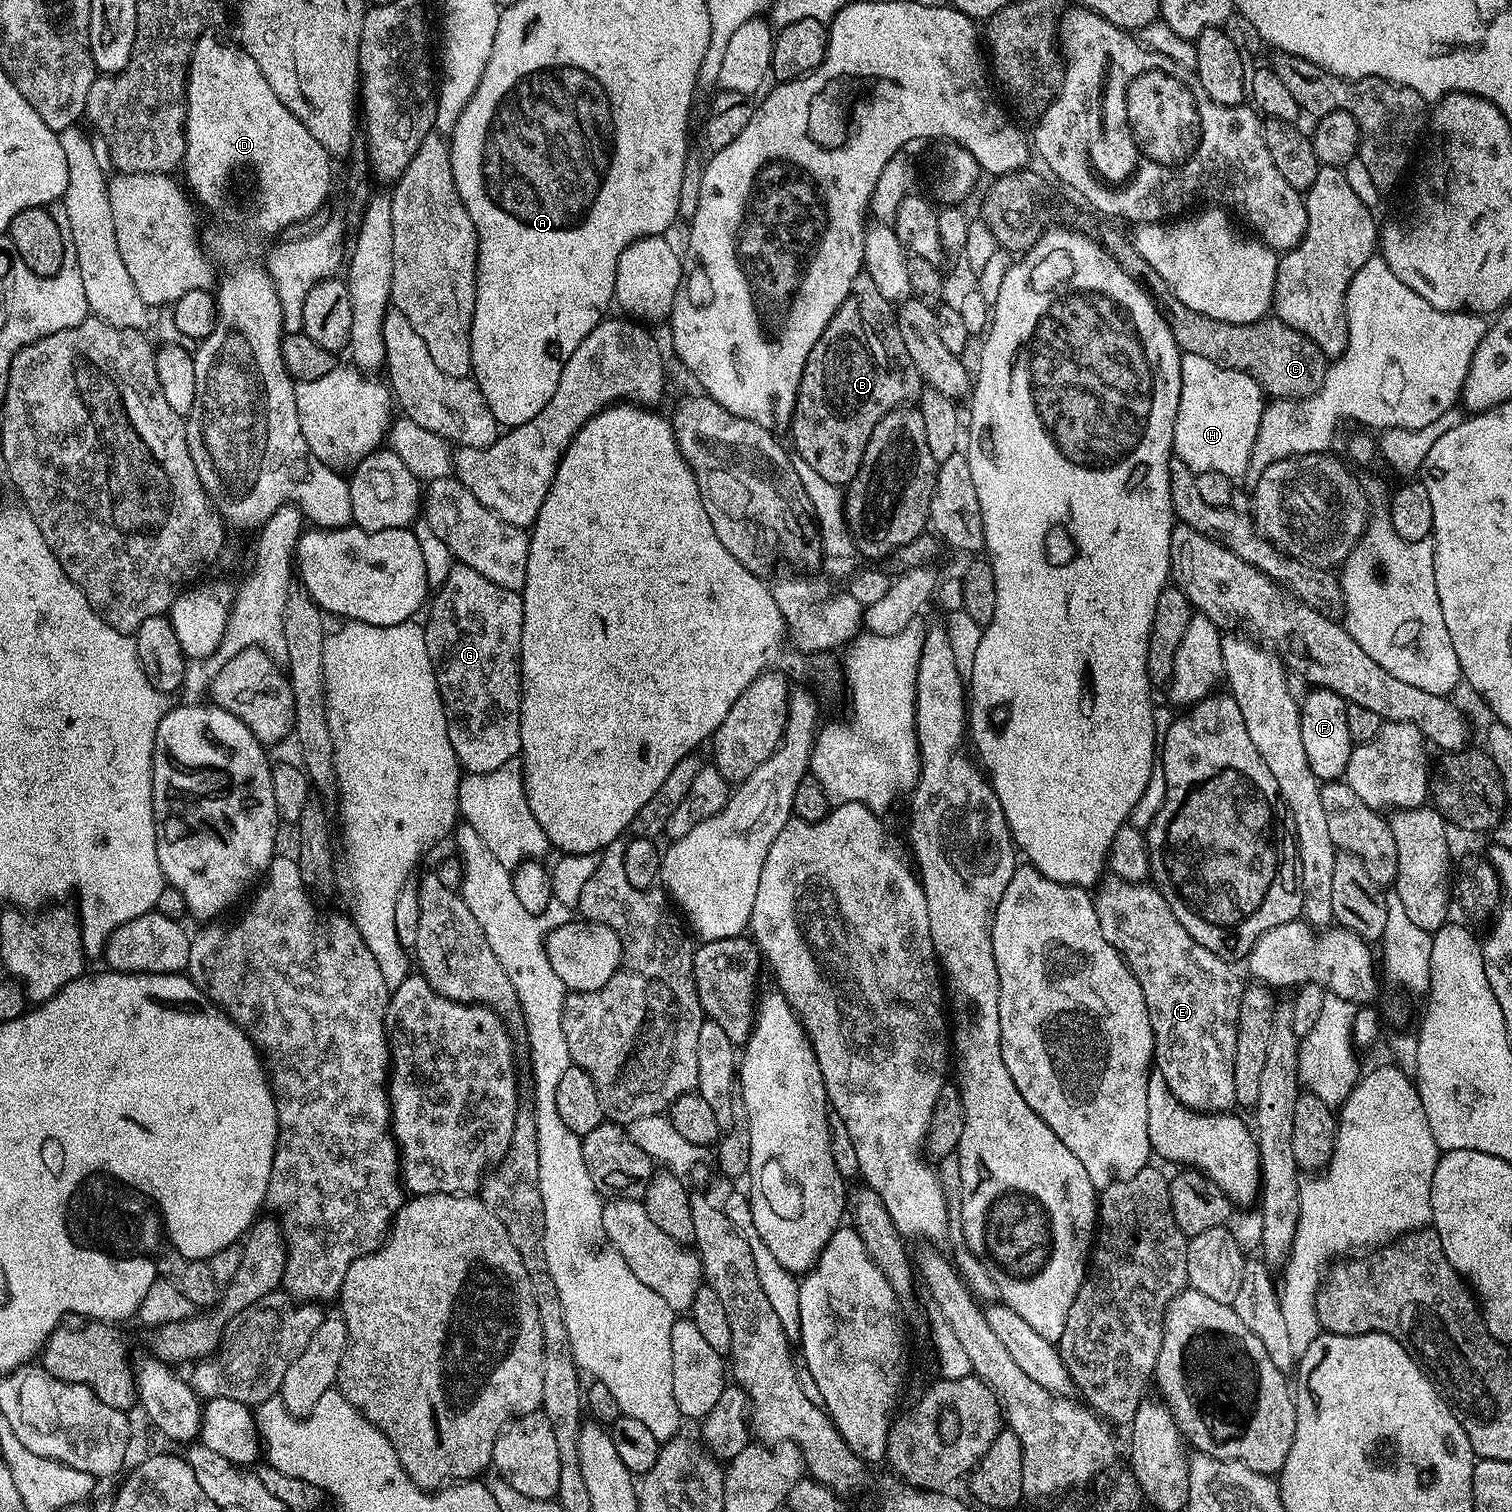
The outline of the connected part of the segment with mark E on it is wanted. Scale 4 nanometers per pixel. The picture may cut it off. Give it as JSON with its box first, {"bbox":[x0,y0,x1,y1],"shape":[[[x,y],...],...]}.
{"bbox":[1094,875,1245,1113],"shape":[[[1109,875],[1101,879],[1094,899],[1106,942],[1120,952],[1134,978],[1138,978],[1138,986],[1142,986],[1156,1043],[1154,1068],[1161,1072],[1178,1103],[1195,1112],[1227,1113],[1236,1104],[1234,1054],[1238,1046],[1240,999],[1245,989],[1239,974],[1232,969],[1235,967],[1206,950],[1206,946],[1194,942],[1194,938],[1186,934],[1186,926],[1174,918],[1174,910],[1170,910],[1166,898],[1151,883],[1135,884]]]}

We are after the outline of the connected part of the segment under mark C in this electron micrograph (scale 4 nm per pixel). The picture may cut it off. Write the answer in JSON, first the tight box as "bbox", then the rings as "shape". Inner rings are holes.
{"bbox":[1102,232,1329,402],"shape":[[[1108,232],[1102,244],[1119,262],[1120,268],[1134,277],[1162,309],[1181,353],[1198,354],[1198,358],[1206,358],[1223,368],[1244,372],[1257,380],[1265,393],[1275,399],[1304,402],[1308,400],[1307,396],[1315,397],[1324,387],[1329,361],[1324,351],[1305,332],[1294,330],[1275,318],[1265,318],[1253,324],[1231,324],[1218,318],[1206,318],[1198,314],[1198,310],[1190,310],[1190,306],[1182,306],[1182,302],[1178,302],[1174,290],[1166,286],[1158,270],[1154,270],[1146,258],[1138,255],[1125,233],[1123,236],[1120,232]]]}

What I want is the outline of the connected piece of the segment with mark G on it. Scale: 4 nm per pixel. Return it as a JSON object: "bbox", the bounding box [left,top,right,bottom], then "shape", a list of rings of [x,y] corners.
{"bbox":[423,562,523,774],"shape":[[[456,562],[453,563],[450,574],[446,574],[446,582],[435,589],[427,612],[428,620],[423,621],[426,654],[430,654],[430,662],[436,671],[436,681],[450,734],[450,746],[454,746],[456,761],[465,773],[486,774],[490,770],[498,770],[502,762],[517,759],[520,754],[523,595],[514,590],[506,590],[490,582],[490,578],[482,578],[478,570],[470,570],[470,566]]]}

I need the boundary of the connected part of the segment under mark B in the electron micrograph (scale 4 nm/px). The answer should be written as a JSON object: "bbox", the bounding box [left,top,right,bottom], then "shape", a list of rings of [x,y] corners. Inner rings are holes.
{"bbox":[790,275,922,486],"shape":[[[868,275],[856,276],[850,294],[842,306],[838,306],[834,318],[830,318],[826,330],[822,330],[822,338],[814,342],[810,358],[806,358],[790,425],[795,455],[804,460],[806,466],[822,474],[826,482],[841,486],[851,484],[860,469],[874,426],[878,426],[893,408],[915,401],[922,391],[920,375],[909,356],[906,342],[902,342],[902,334],[896,325],[894,304],[882,296]]]}

